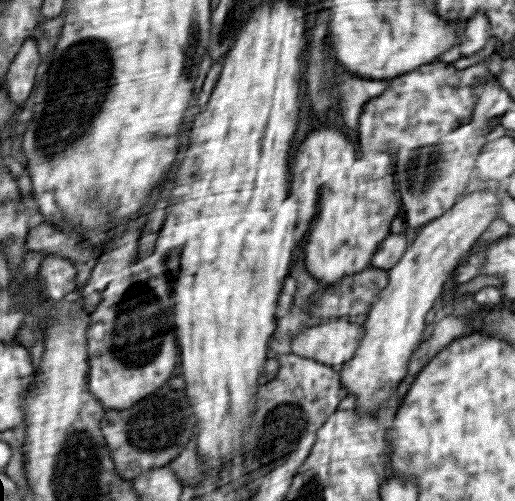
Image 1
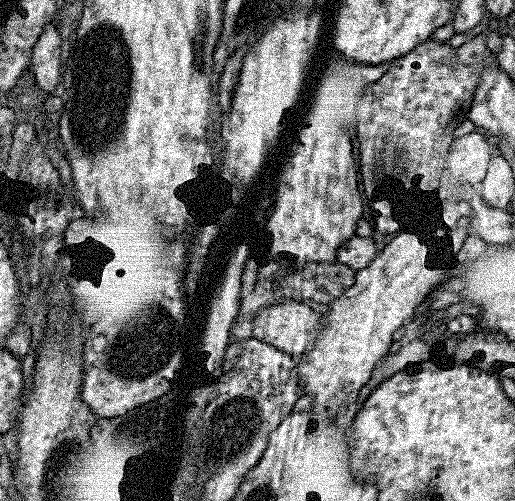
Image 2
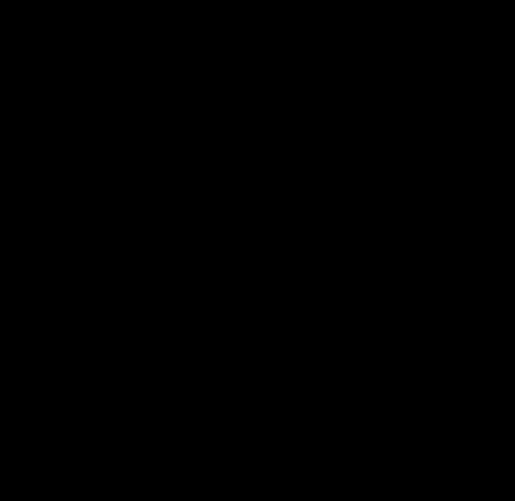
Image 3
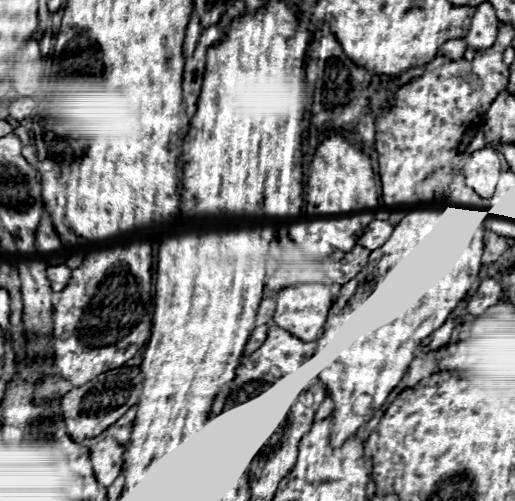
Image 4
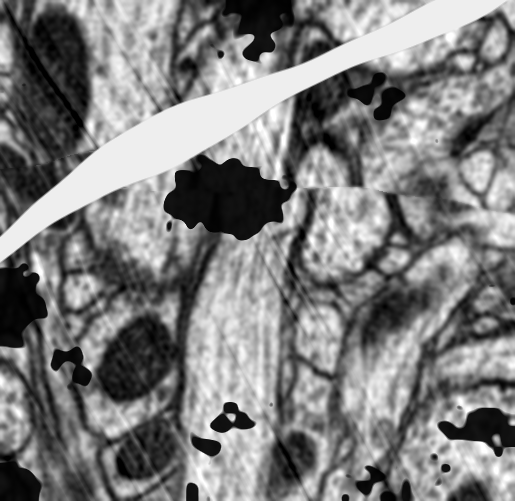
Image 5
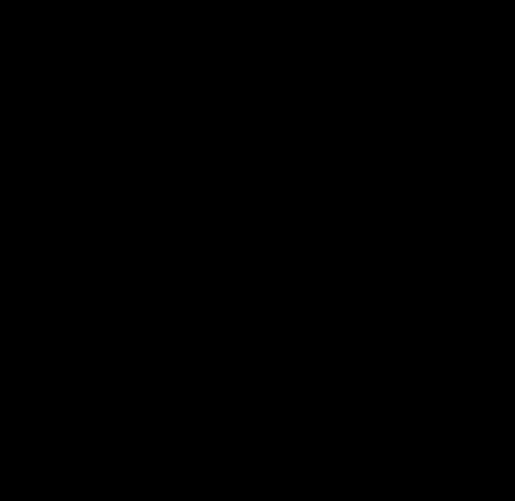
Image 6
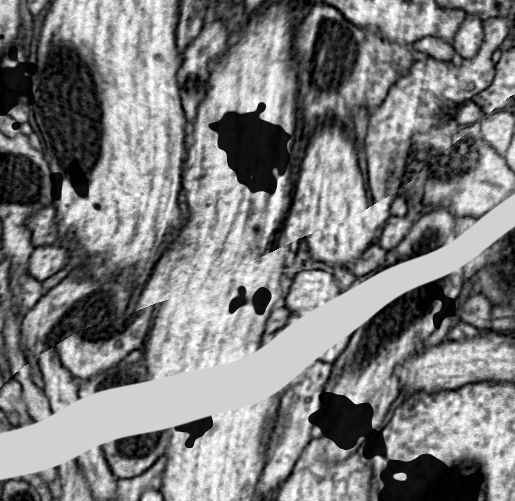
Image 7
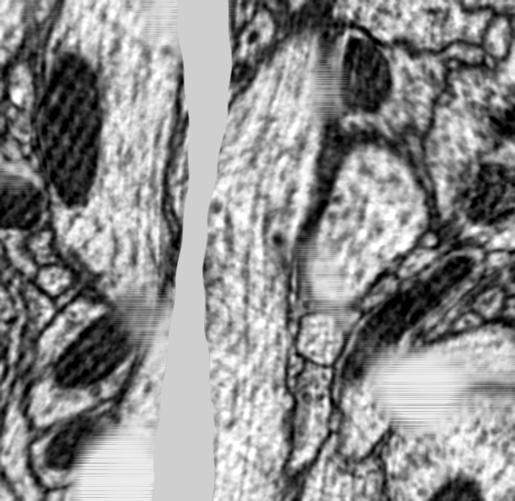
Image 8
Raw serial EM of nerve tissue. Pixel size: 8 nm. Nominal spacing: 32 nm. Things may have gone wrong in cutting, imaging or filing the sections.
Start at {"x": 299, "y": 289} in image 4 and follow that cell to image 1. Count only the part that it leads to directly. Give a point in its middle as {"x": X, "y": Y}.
{"x": 332, "y": 345}

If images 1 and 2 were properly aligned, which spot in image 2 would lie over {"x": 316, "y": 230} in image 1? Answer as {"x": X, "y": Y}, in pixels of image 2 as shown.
{"x": 272, "y": 217}

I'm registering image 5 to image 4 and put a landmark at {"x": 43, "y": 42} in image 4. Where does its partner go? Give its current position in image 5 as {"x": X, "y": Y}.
{"x": 14, "y": 15}

